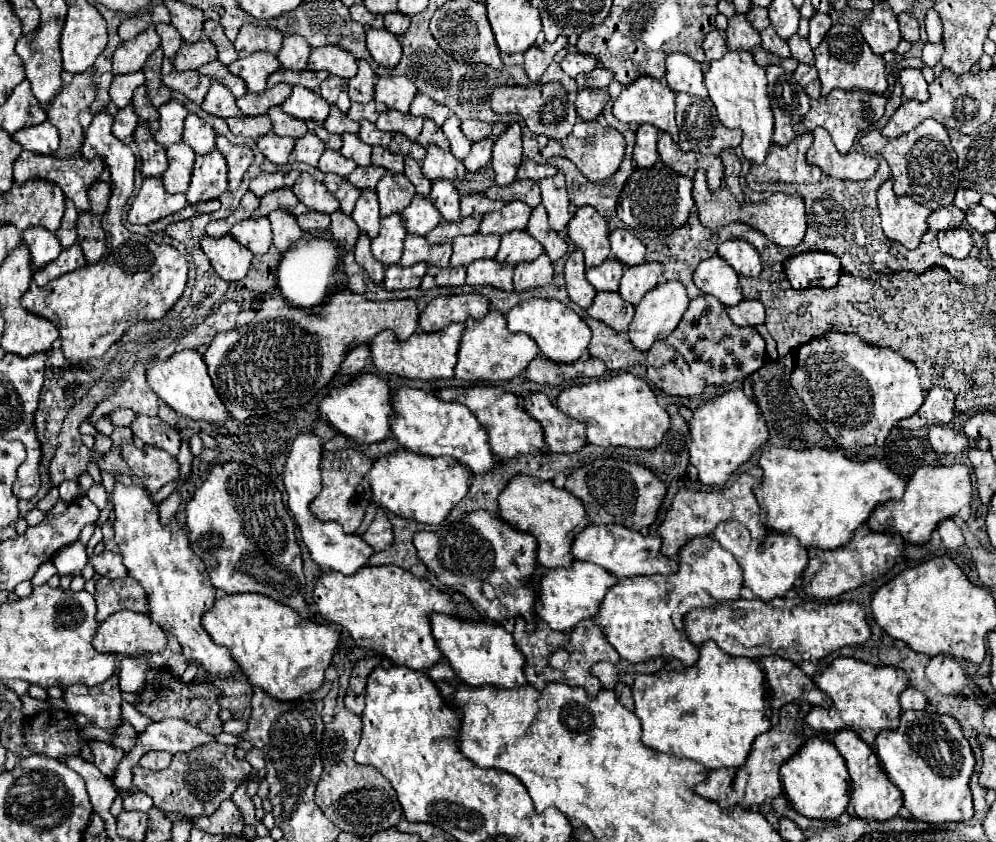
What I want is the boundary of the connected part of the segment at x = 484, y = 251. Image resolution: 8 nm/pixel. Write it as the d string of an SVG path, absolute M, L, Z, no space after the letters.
M475 232L471 236L455 236L453 238L453 256L451 266L467 266L477 258L495 258L499 250L501 236Z

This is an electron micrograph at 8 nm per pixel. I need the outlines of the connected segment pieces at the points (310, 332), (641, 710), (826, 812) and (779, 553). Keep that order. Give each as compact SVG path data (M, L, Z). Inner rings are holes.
M341 290L333 294L327 304L323 304L321 312L305 314L303 308L293 308L283 298L277 296L265 300L257 316L247 326L229 332L219 332L219 336L215 336L215 340L211 342L203 358L221 402L225 404L225 408L233 418L243 422L249 416L261 412L303 406L331 382L331 378L339 370L349 350L357 348L363 342L373 340L373 336L379 334L381 330L393 330L399 340L407 340L417 330L417 324L419 324L417 300L409 300L409 298L377 302L377 300L367 300L363 294Z
M707 640L699 646L699 660L693 666L685 666L679 660L671 660L657 674L639 674L633 682L635 714L643 726L643 744L655 752L689 758L703 764L709 770L715 768L739 768L755 740L755 736L769 730L765 720L765 676L759 664L751 658L735 658L723 652L715 642Z
M803 736L803 746L799 746L799 750L787 762L783 762L779 774L787 800L801 816L837 820L845 812L849 804L847 766L843 764L843 756L839 756L839 750L827 738Z
M729 520L721 522L713 530L713 538L735 556L741 572L743 572L743 584L761 600L771 600L775 596L783 596L787 590L793 588L793 584L799 580L801 572L807 566L807 550L799 546L799 542L793 536L787 534L775 534L769 532L763 542L751 540L747 528L743 524Z

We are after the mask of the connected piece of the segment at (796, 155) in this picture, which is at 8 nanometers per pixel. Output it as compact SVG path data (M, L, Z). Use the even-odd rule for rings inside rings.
M797 134L791 144L769 148L763 164L751 164L747 184L751 190L765 192L773 182L819 182L821 170L805 160L805 152L813 142L813 134Z

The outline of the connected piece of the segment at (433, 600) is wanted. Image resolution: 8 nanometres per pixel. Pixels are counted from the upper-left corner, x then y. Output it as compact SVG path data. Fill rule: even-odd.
M391 564L365 566L353 576L345 576L335 570L321 572L313 590L319 614L325 620L343 626L359 648L375 648L375 652L389 656L395 666L409 666L413 670L427 670L441 658L441 652L431 636L429 622L431 612L441 612L439 598L443 598L445 614L457 614L453 600L445 592Z

